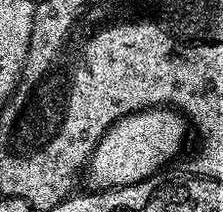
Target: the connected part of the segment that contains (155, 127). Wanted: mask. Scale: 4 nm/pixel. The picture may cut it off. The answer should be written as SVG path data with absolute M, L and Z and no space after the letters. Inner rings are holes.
M153 108L127 114L111 126L98 140L94 152L88 158L86 178L93 191L110 190L117 186L133 186L153 177L159 166L172 162L184 146L184 137L190 134L190 126L183 114L175 108Z

